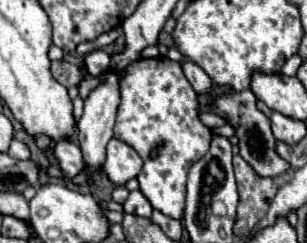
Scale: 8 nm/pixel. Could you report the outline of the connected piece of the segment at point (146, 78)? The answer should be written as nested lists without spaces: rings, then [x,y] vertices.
[[[157,57],[157,59],[139,59],[127,69],[121,81],[121,105],[117,111],[115,137],[129,143],[145,161],[143,173],[137,179],[139,179],[143,195],[149,199],[153,209],[161,211],[163,215],[171,219],[181,219],[183,207],[185,207],[187,173],[191,165],[209,151],[209,143],[211,143],[211,131],[199,121],[197,95],[191,83],[185,79],[181,71],[181,63],[169,61],[165,57]]]

